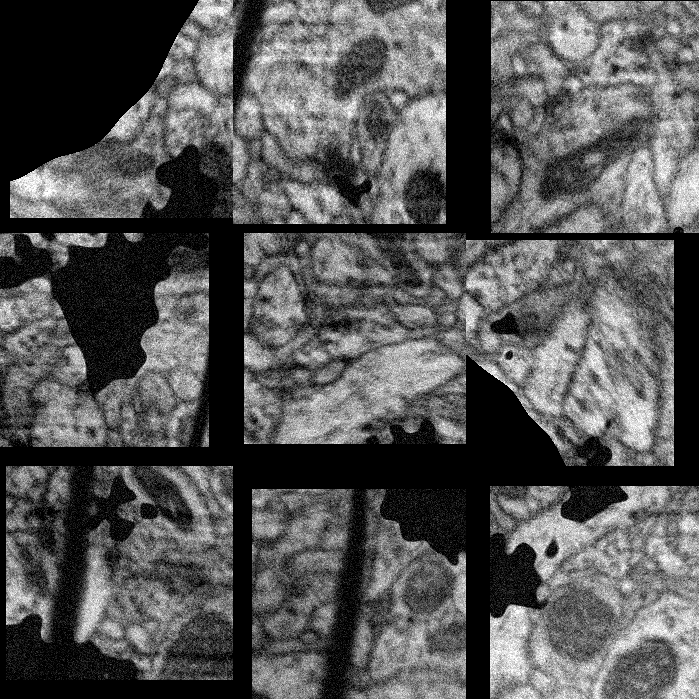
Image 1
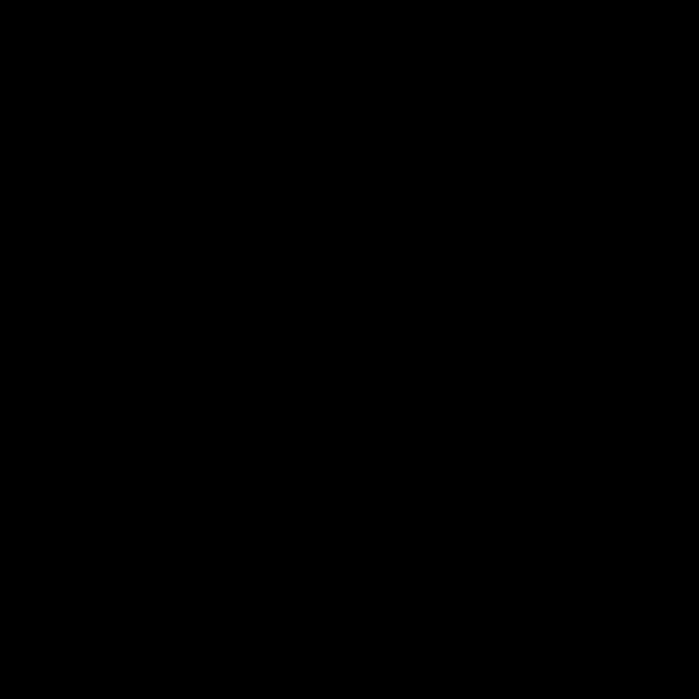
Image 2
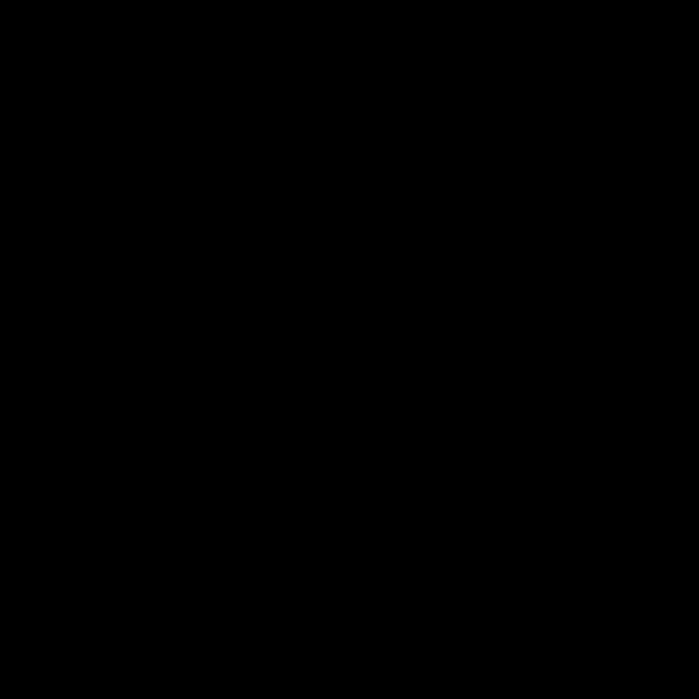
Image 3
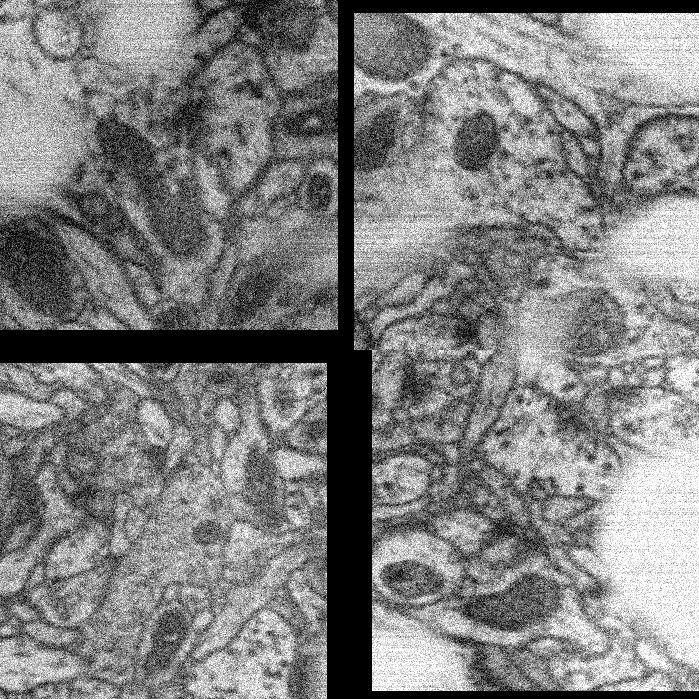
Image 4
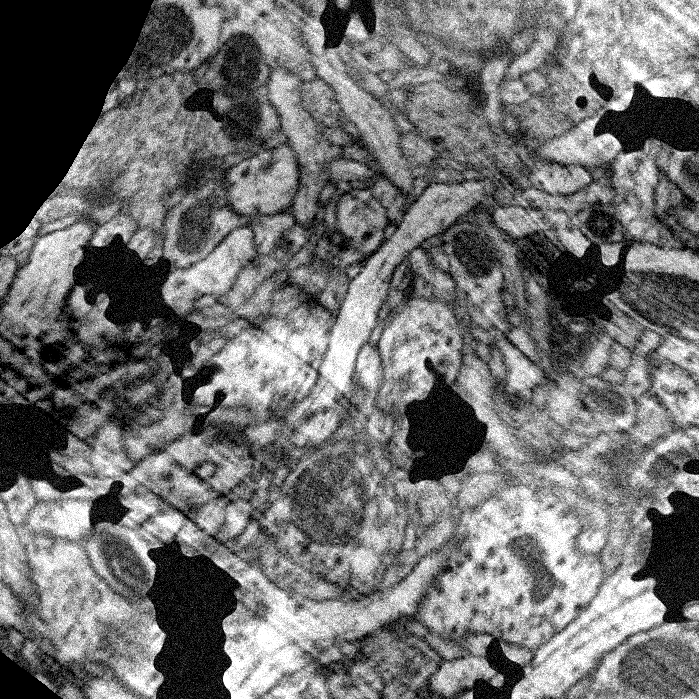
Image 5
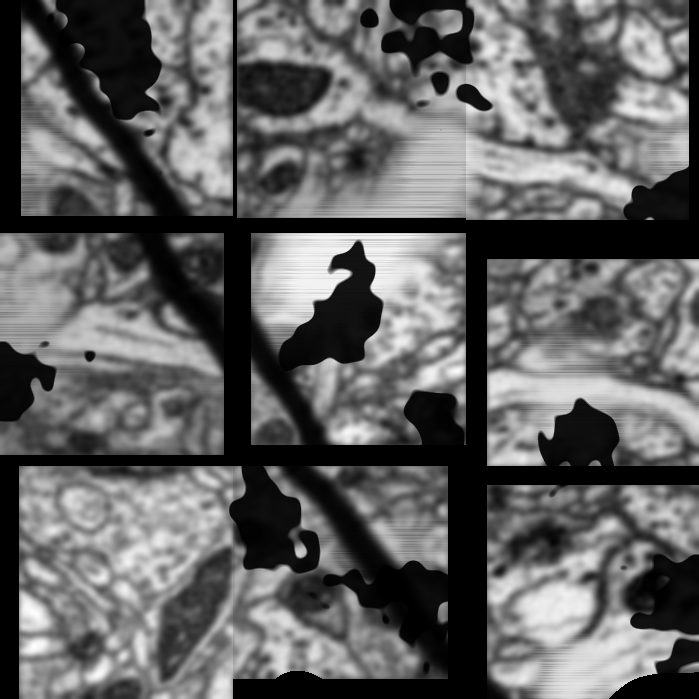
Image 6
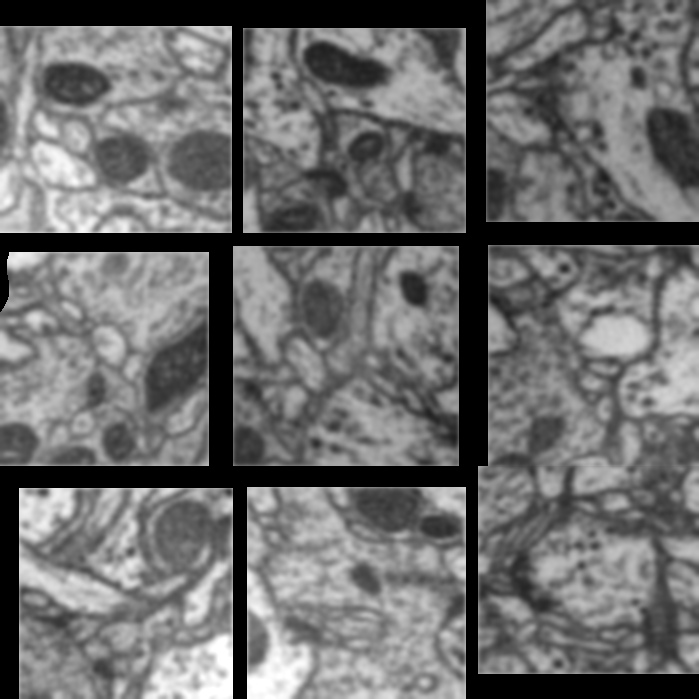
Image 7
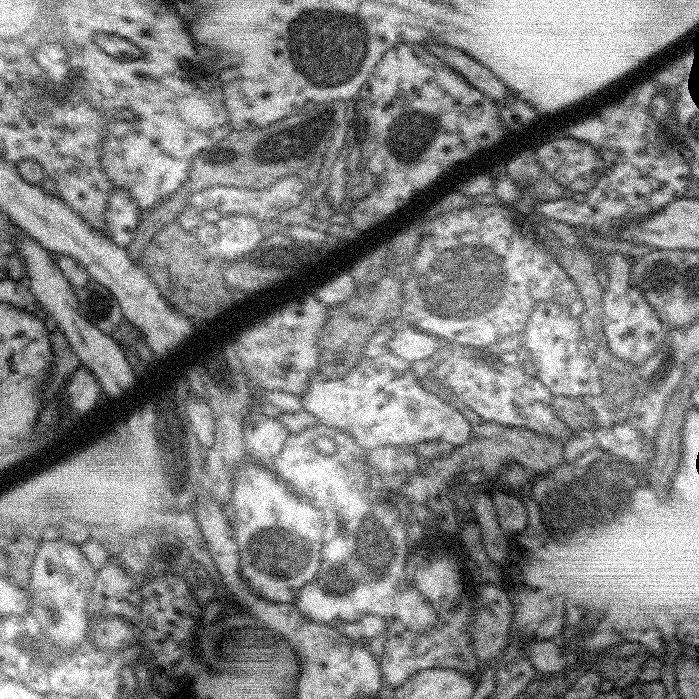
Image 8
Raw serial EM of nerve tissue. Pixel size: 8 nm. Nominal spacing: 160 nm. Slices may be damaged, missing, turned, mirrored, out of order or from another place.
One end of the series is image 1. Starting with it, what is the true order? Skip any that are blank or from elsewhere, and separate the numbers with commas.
1, 7, 6, 5, 4, 8

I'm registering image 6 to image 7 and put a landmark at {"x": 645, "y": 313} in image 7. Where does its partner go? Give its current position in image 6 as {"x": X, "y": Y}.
{"x": 582, "y": 574}

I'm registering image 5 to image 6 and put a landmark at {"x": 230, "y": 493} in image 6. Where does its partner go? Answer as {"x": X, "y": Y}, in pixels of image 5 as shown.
{"x": 437, "y": 76}

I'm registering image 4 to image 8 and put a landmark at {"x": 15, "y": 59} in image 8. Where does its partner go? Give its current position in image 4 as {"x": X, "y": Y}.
{"x": 75, "y": 70}

